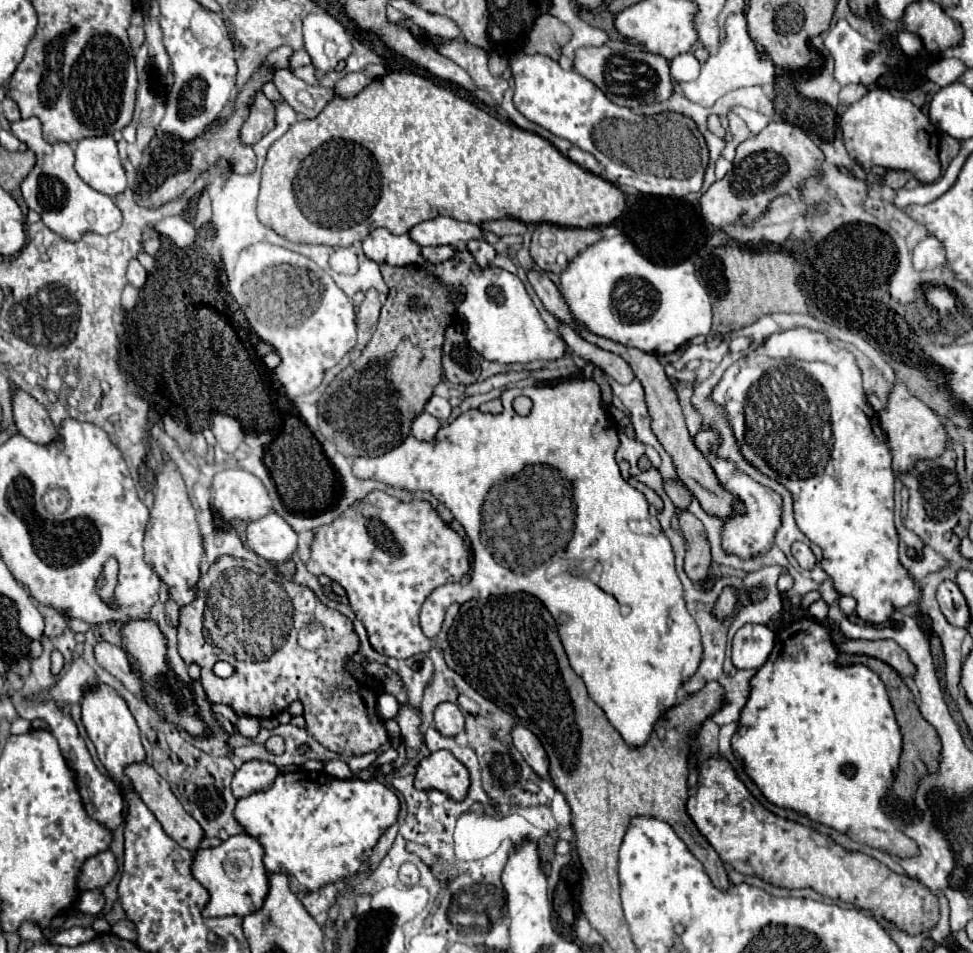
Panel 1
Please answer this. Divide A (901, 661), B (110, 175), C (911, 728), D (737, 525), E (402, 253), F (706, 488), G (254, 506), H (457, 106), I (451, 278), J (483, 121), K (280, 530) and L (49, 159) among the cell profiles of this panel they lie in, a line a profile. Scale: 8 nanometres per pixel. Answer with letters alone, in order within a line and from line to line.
A
B
C
D
E
F
G
H J
I
K
L

